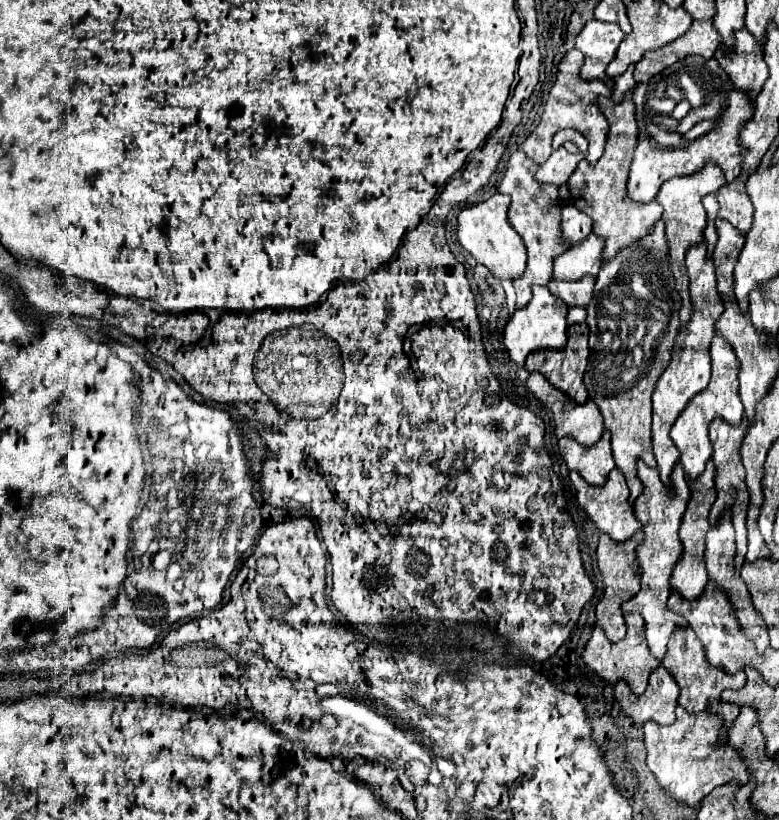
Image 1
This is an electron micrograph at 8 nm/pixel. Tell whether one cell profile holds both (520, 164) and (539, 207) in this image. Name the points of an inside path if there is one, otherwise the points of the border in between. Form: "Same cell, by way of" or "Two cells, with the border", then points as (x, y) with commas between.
Same cell, by way of (541, 205)

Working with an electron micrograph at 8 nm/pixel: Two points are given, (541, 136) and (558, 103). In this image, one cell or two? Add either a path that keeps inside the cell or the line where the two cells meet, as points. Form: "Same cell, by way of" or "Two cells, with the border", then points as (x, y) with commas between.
Same cell, by way of (552, 119)

